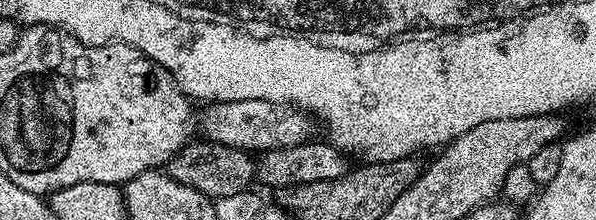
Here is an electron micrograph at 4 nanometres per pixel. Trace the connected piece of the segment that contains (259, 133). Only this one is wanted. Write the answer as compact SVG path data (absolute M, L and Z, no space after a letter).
M212 101L203 109L206 110L200 113L200 133L205 140L245 149L251 155L261 155L269 149L302 145L315 136L315 118L305 109L284 105L280 101Z

